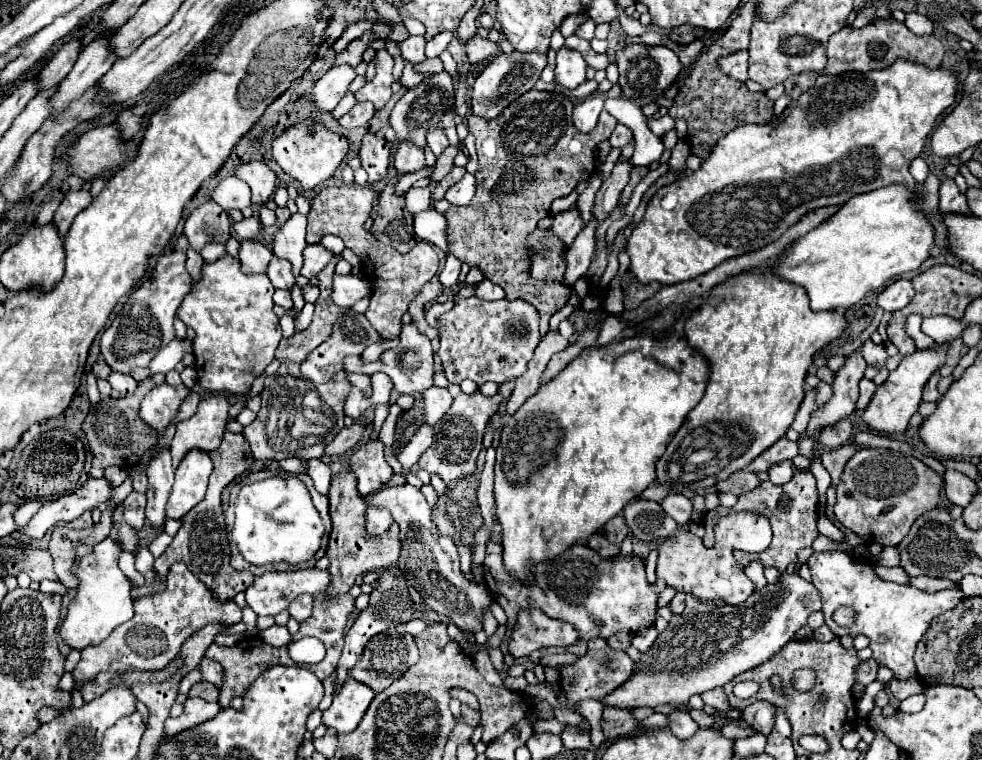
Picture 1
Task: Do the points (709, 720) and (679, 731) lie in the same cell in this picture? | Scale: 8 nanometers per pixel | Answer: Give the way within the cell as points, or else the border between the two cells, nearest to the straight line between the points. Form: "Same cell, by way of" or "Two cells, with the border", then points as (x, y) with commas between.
Two cells, with the border (687, 711), (688, 714), (693, 718), (693, 721), (700, 725), (700, 728)

